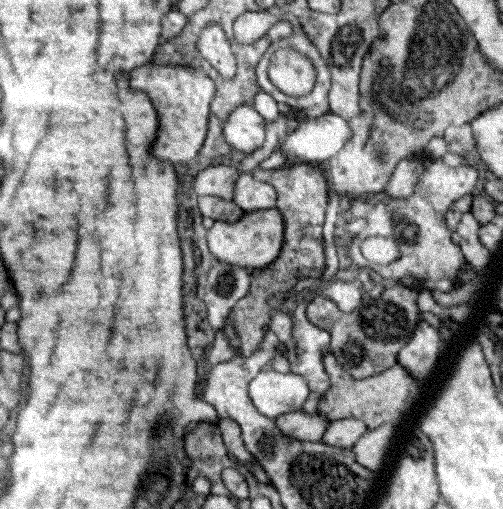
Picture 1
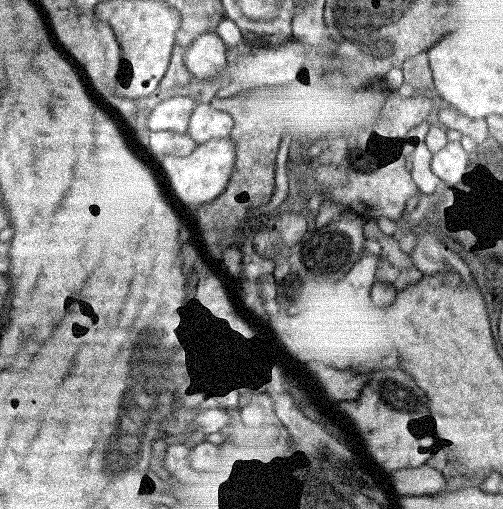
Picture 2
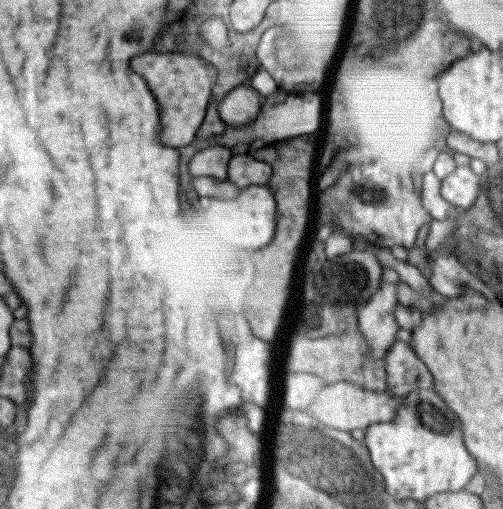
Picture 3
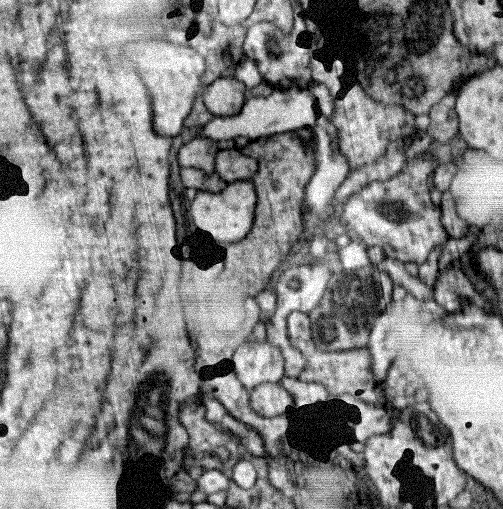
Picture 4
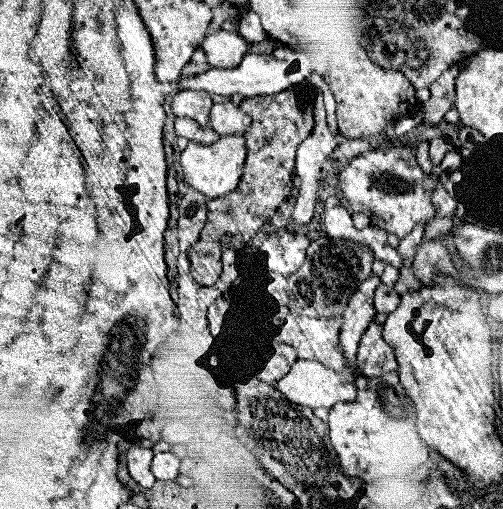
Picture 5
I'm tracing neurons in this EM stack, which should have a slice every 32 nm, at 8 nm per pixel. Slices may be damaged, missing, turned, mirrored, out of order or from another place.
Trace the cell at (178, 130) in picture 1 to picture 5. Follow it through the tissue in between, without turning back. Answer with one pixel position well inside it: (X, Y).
(177, 25)

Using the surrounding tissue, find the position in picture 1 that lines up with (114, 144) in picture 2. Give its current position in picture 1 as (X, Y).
(118, 231)

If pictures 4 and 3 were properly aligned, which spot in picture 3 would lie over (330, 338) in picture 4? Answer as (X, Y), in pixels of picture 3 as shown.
(314, 326)

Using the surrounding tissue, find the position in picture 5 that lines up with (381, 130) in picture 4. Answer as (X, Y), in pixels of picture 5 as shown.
(378, 99)

